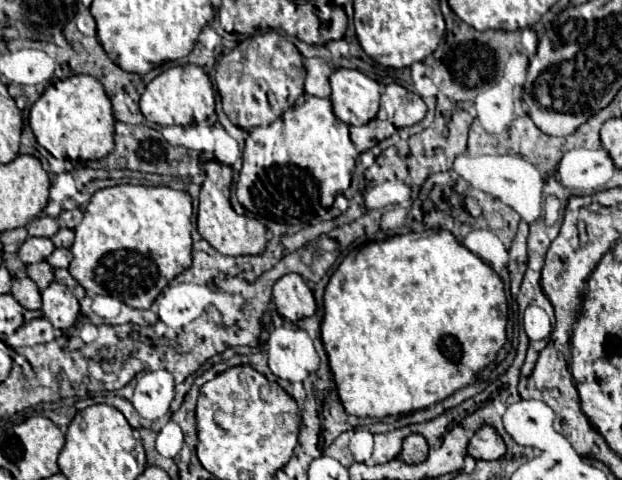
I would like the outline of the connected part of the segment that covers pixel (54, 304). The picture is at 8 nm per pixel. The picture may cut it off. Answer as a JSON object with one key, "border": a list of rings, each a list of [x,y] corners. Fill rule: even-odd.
{"border":[[[51,282],[49,288],[41,292],[41,296],[43,296],[41,312],[47,320],[51,320],[53,328],[67,330],[75,324],[79,316],[79,302],[65,284]]]}

